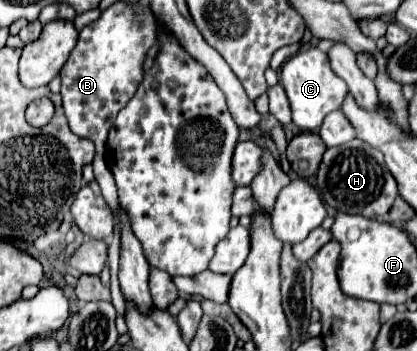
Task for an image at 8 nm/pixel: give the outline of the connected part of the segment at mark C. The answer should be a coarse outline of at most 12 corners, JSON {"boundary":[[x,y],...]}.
{"boundary":[[302,47],[284,61],[292,123],[318,131],[348,87],[328,55]]}

